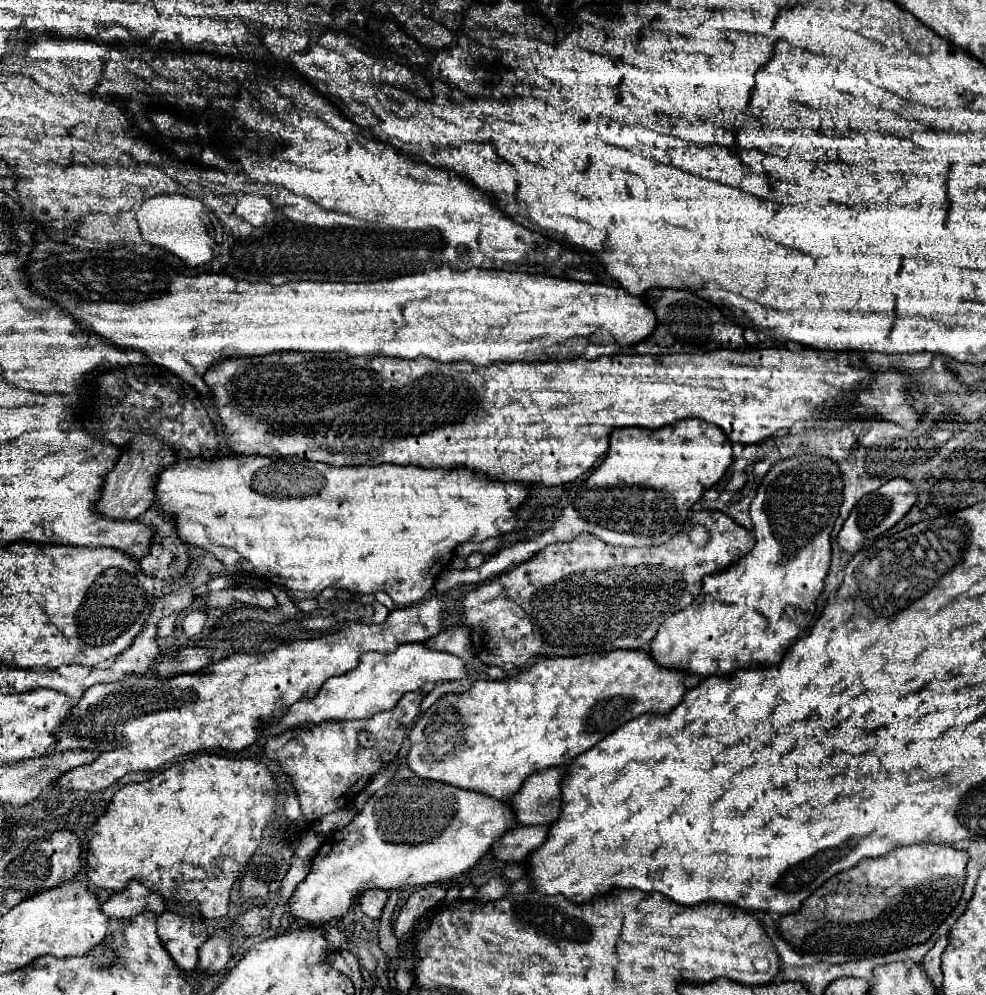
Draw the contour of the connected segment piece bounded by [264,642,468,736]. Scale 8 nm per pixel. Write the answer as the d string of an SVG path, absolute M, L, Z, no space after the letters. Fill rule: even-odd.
M408 642L398 646L396 652L380 654L380 652L364 652L354 670L328 678L312 698L304 698L296 702L288 714L282 718L282 724L270 726L264 730L264 736L276 736L282 730L292 726L302 726L306 722L320 724L322 720L354 720L354 718L370 718L378 712L392 710L398 700L412 690L418 690L420 684L426 682L444 682L444 680L462 680L468 672L464 660L454 654L436 652L420 642Z

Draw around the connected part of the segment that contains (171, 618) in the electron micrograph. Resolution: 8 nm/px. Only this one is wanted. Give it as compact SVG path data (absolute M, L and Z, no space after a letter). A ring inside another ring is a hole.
M175 611L171 615L162 618L158 622L157 637L169 636L176 627L176 620L180 614L180 611Z

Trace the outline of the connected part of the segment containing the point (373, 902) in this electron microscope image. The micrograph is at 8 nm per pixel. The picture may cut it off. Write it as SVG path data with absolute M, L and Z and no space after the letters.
M364 890L358 898L356 898L356 902L358 902L358 906L362 908L362 912L366 914L366 916L370 916L370 918L380 918L380 912L382 912L382 908L384 908L384 904L386 904L386 898L388 898L388 892L386 890Z

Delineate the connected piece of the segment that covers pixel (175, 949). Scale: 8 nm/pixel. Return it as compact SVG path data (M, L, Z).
M162 912L156 920L158 936L168 954L184 972L196 972L198 948L208 940L208 926L200 918L184 918L176 912Z

